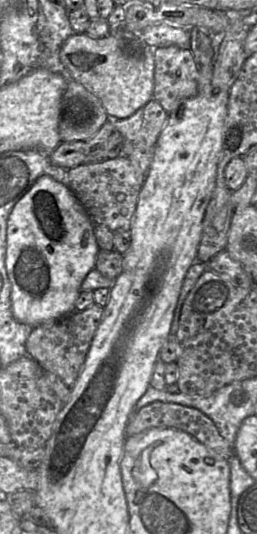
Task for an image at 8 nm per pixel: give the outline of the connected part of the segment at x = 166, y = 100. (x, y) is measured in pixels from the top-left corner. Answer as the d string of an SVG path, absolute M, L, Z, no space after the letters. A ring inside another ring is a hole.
M158 47L154 48L154 57L153 98L169 113L182 100L197 95L200 71L190 49Z

